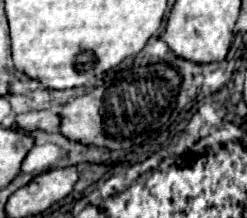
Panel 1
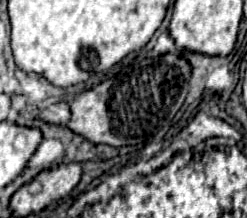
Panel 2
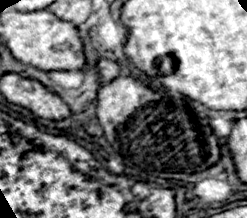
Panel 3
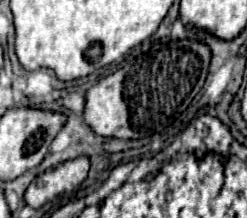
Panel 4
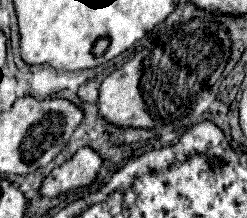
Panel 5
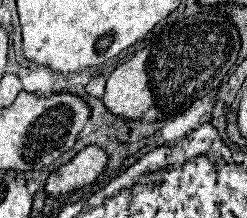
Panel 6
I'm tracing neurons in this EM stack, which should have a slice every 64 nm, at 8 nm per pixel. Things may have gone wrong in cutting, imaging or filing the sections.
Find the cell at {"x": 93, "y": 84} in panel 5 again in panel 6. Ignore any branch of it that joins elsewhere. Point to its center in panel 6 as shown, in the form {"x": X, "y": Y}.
{"x": 96, "y": 87}

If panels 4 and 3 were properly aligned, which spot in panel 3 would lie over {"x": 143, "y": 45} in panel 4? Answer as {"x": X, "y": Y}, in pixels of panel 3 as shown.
{"x": 200, "y": 106}

